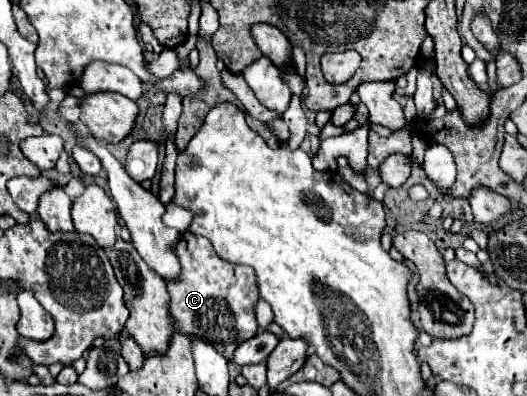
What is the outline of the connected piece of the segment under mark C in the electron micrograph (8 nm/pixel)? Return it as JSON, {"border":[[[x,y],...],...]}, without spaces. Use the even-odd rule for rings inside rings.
{"border":[[[190,231],[182,233],[174,249],[180,261],[180,279],[166,281],[166,289],[170,293],[168,309],[176,333],[206,341],[220,355],[232,359],[236,347],[252,339],[258,331],[254,305],[260,295],[252,269],[220,259],[206,237],[198,237]]]}

